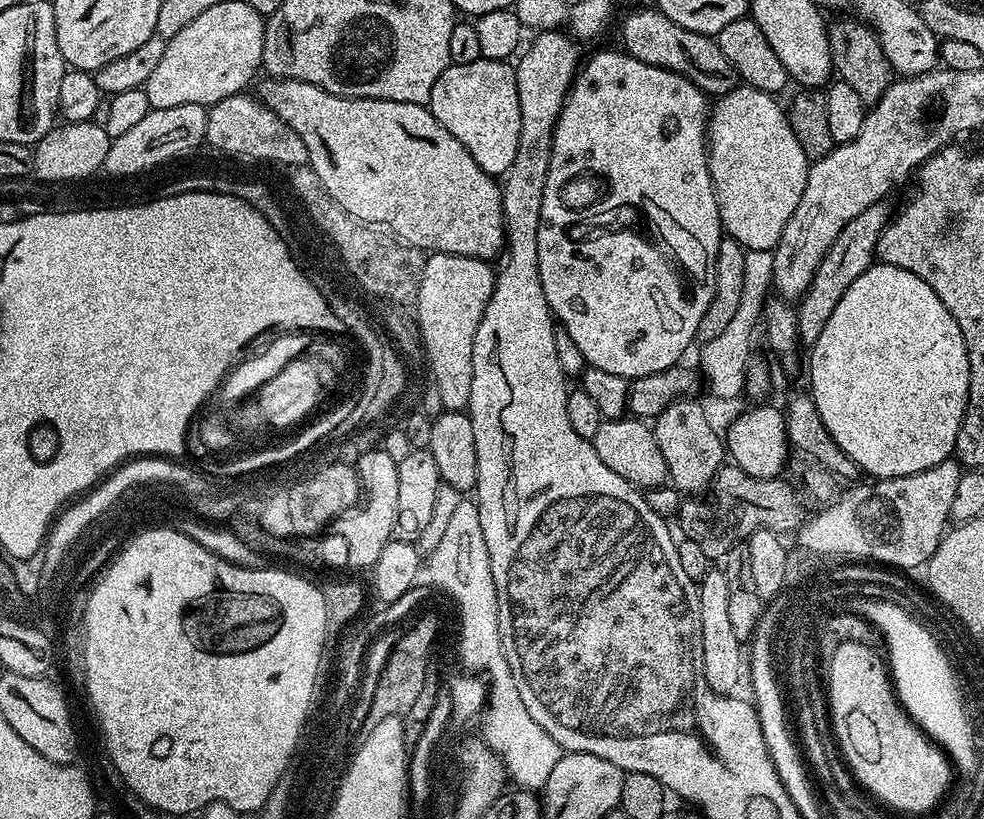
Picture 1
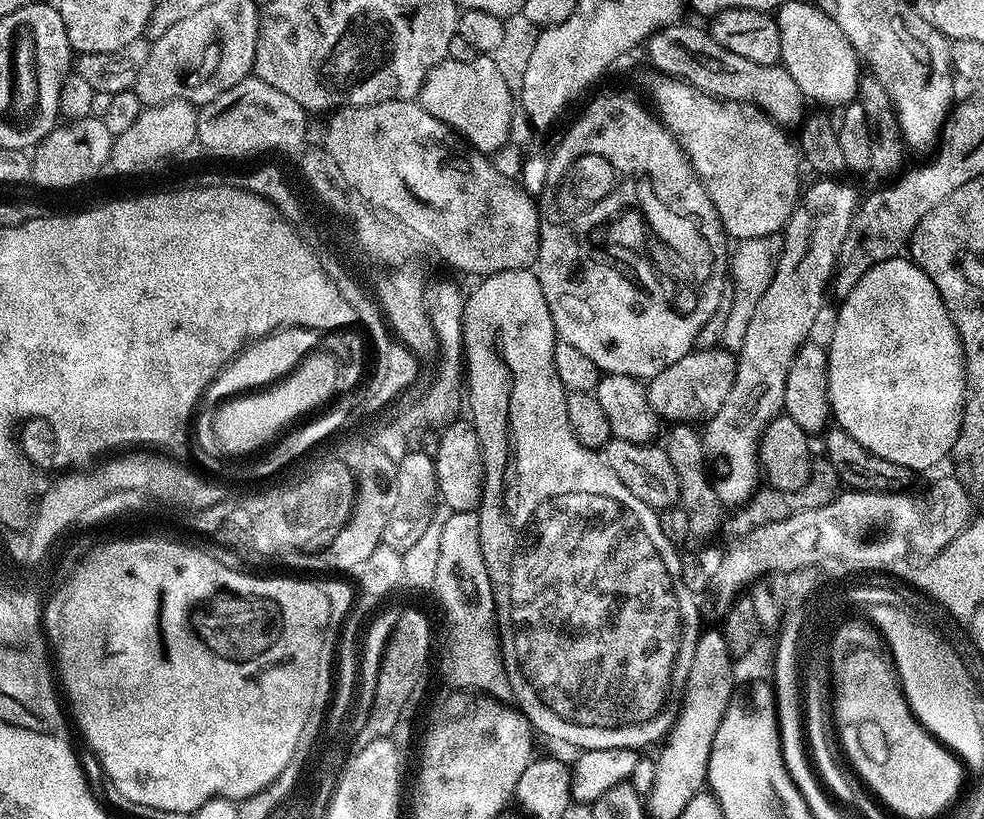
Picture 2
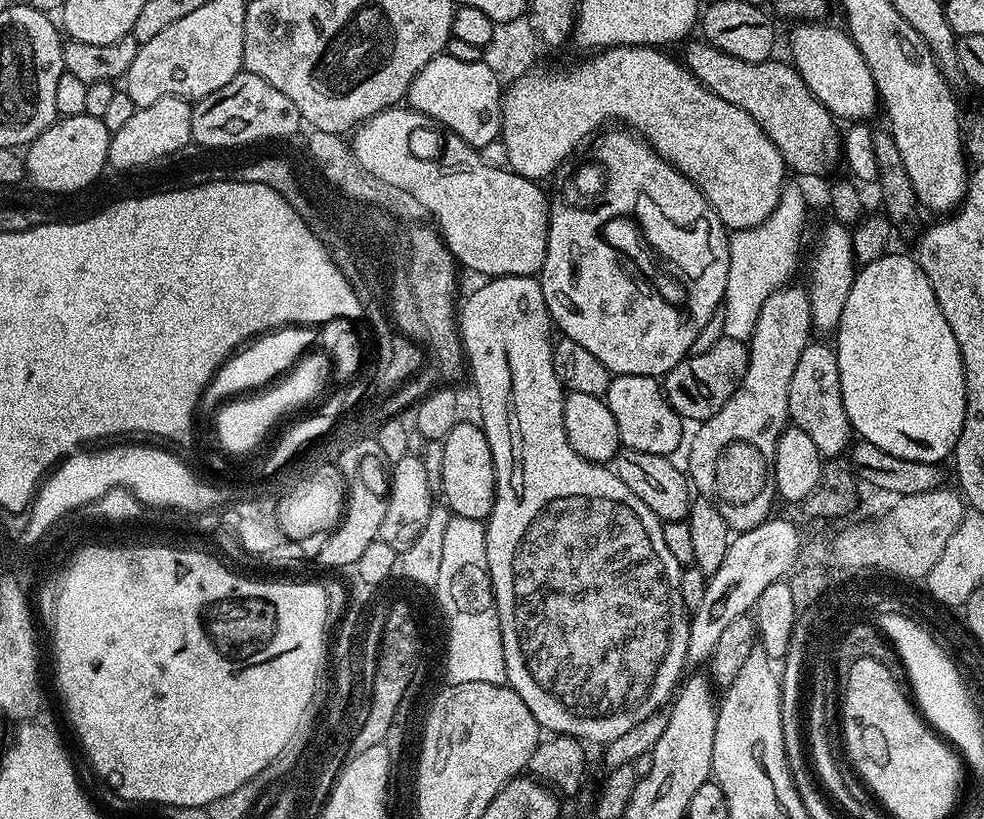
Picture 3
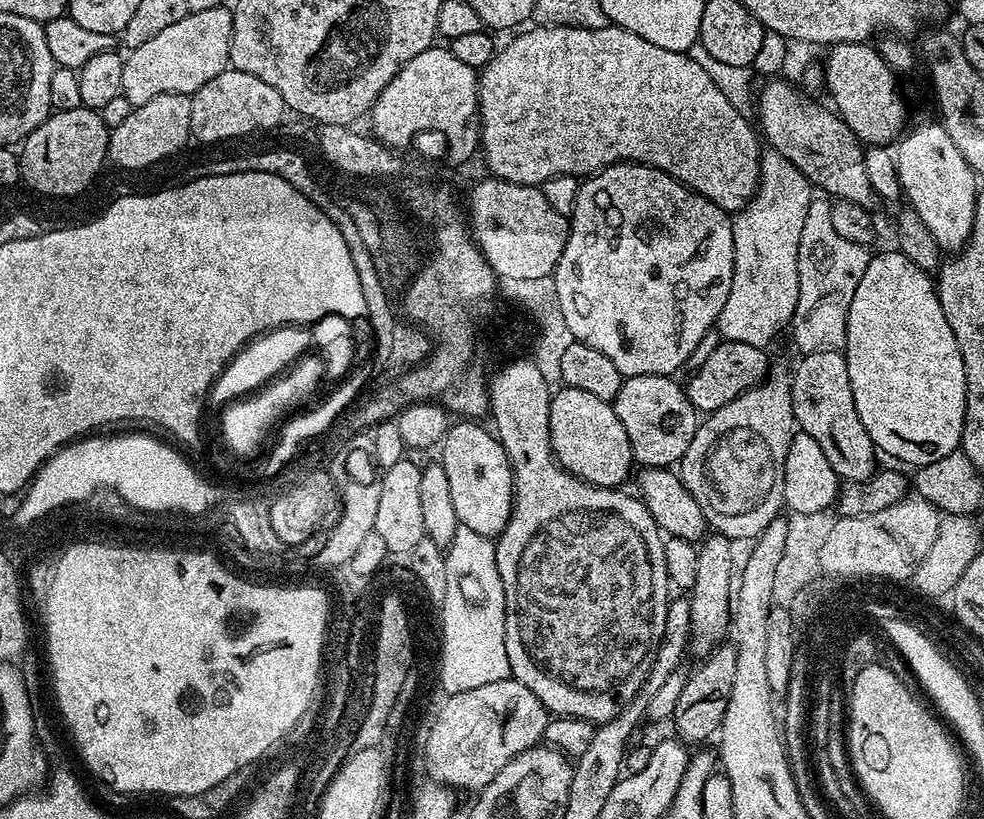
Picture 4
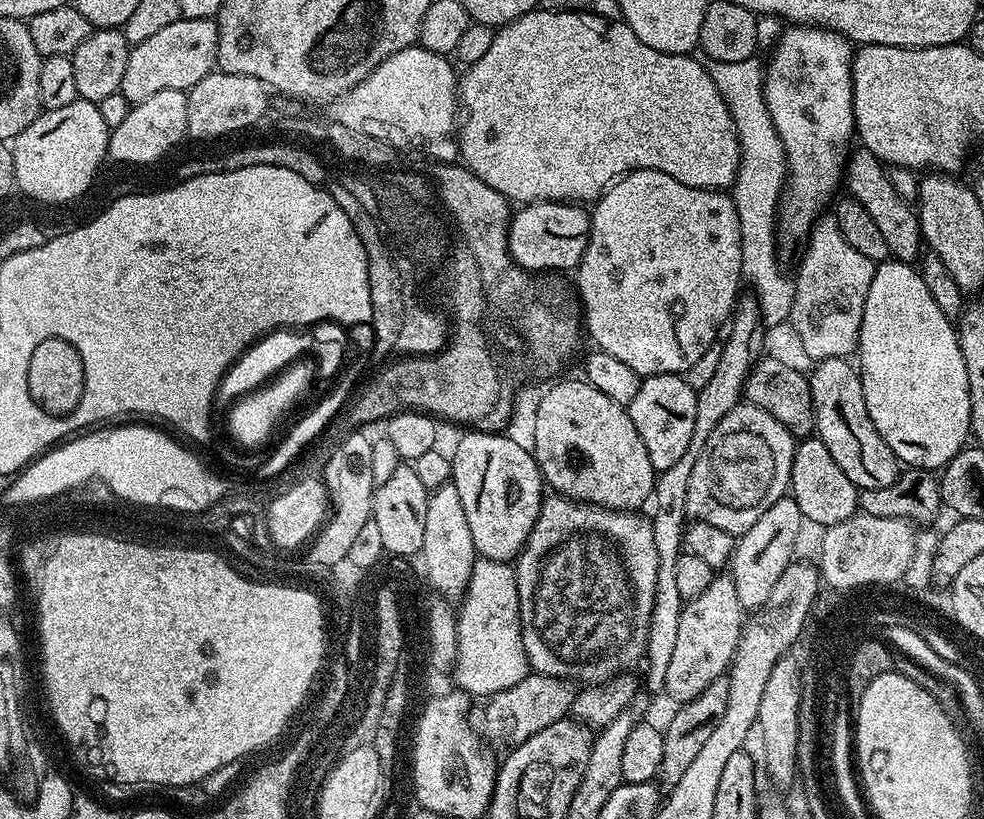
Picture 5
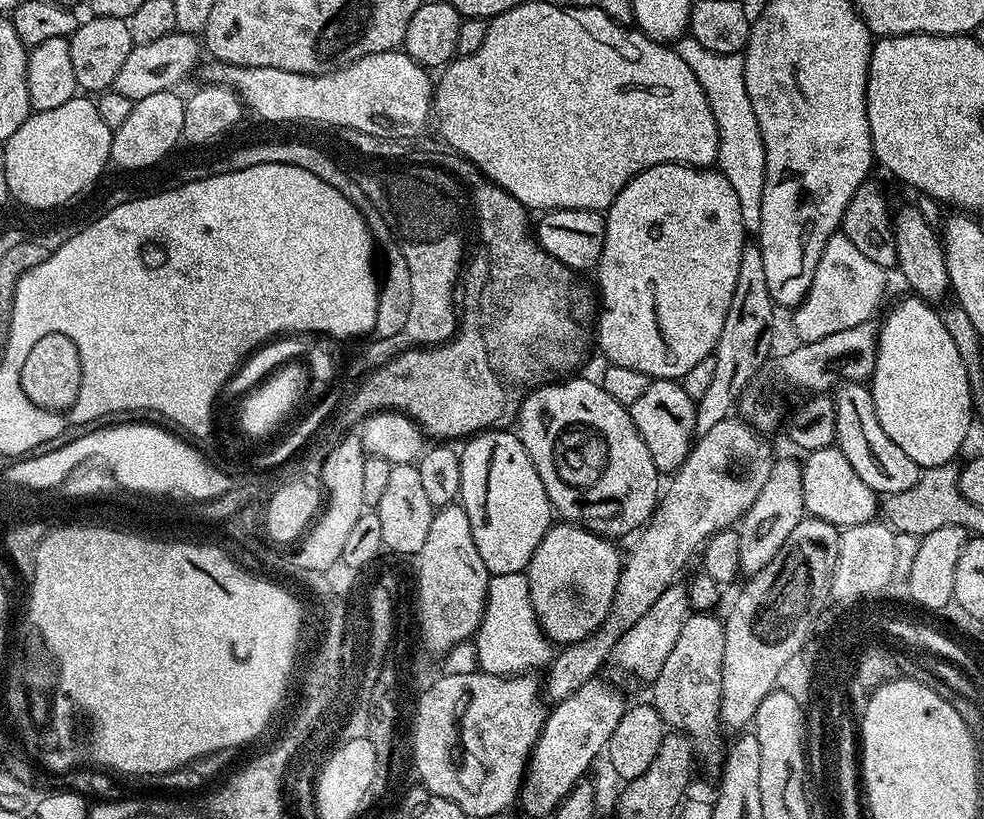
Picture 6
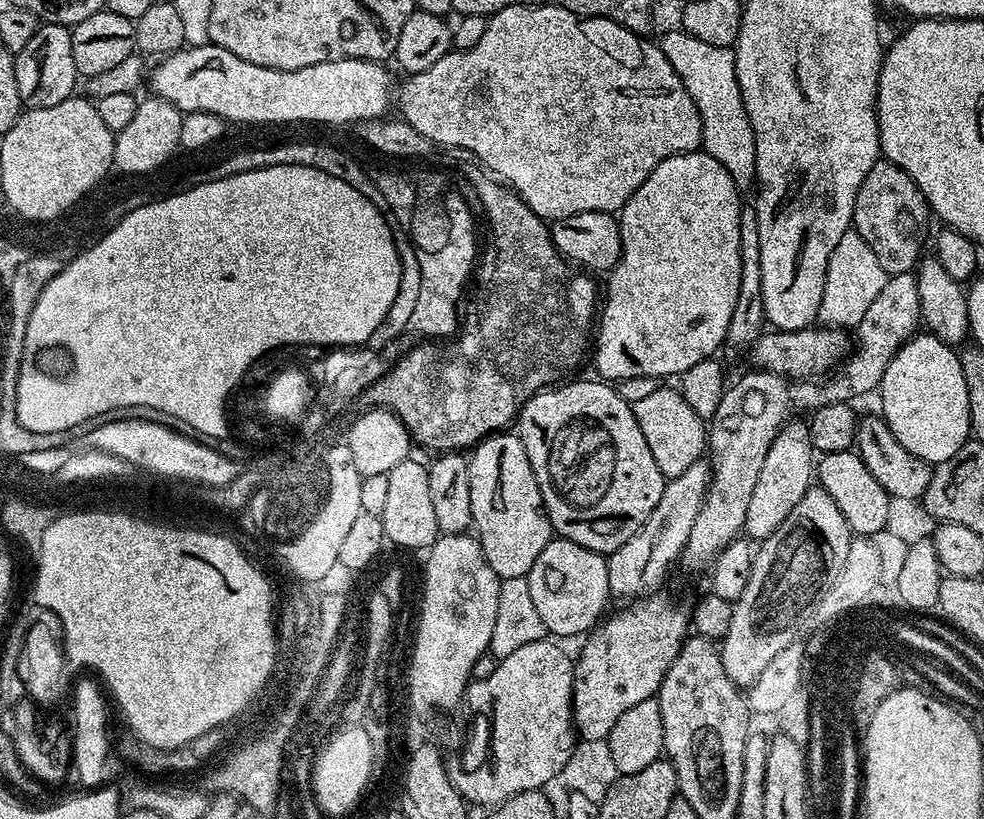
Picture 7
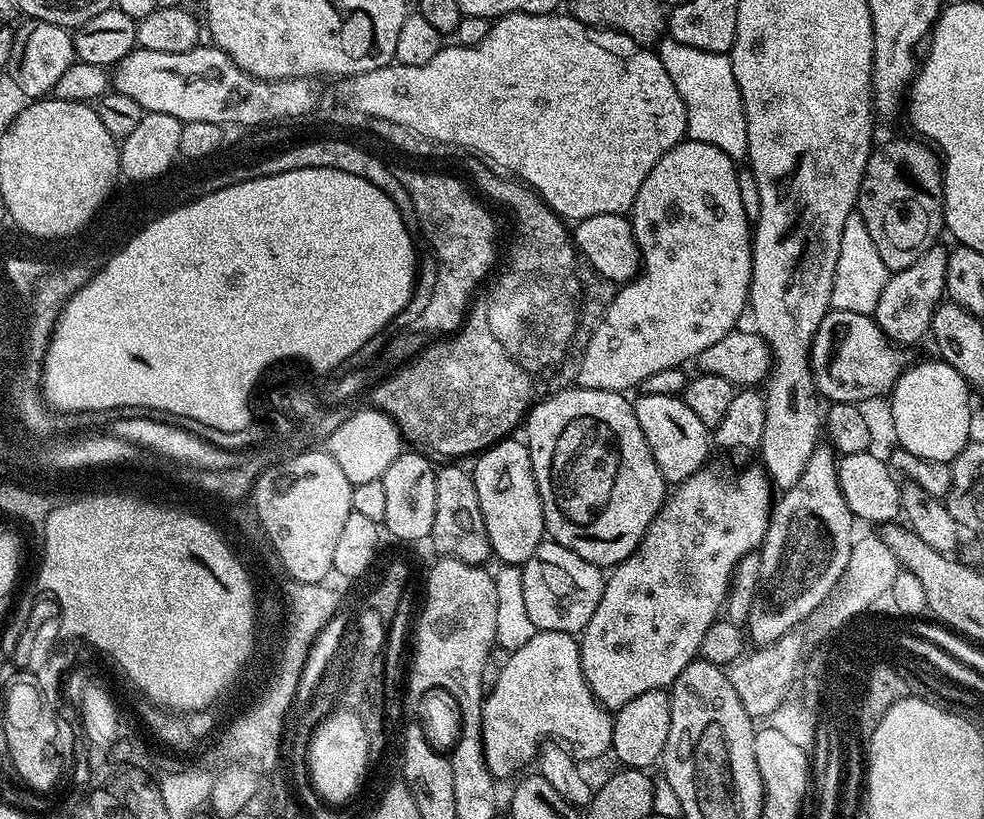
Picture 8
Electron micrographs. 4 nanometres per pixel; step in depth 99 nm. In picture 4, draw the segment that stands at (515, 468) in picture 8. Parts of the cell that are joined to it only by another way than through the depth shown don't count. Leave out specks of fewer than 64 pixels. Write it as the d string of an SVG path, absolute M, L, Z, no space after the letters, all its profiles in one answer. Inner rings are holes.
M464 418L456 423L449 427L444 436L438 460L445 468L459 527L474 530L474 534L495 538L500 535L512 513L512 464L499 440L489 429L487 432L480 422Z

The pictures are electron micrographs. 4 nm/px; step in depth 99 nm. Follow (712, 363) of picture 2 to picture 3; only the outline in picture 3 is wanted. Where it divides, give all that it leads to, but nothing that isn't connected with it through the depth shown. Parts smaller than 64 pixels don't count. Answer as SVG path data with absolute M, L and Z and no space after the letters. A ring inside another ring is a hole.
M724 336L706 354L689 354L674 365L662 378L664 396L674 410L685 421L703 422L709 420L734 394L746 374L748 346L745 341Z

